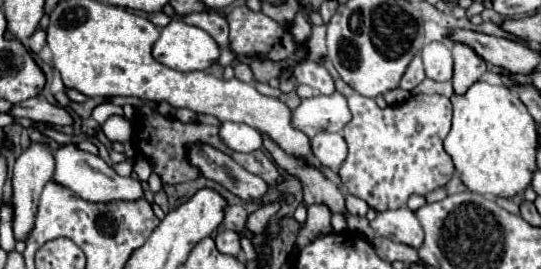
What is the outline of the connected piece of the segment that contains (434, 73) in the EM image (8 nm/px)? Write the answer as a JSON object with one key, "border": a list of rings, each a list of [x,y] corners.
{"border":[[[429,43],[421,51],[425,75],[433,81],[451,81],[453,77],[453,57],[445,43]]]}

